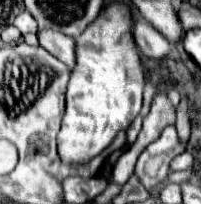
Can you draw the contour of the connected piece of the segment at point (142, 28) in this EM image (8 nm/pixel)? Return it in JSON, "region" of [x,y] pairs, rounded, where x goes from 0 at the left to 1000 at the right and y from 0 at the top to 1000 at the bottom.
{"region":[[[677,103],[667,142],[657,142],[657,181],[667,181],[667,211],[697,230],[697,250],[726,279],[796,289],[796,279],[836,270],[836,250],[846,250],[836,191],[796,152],[776,152],[746,113]]]}

